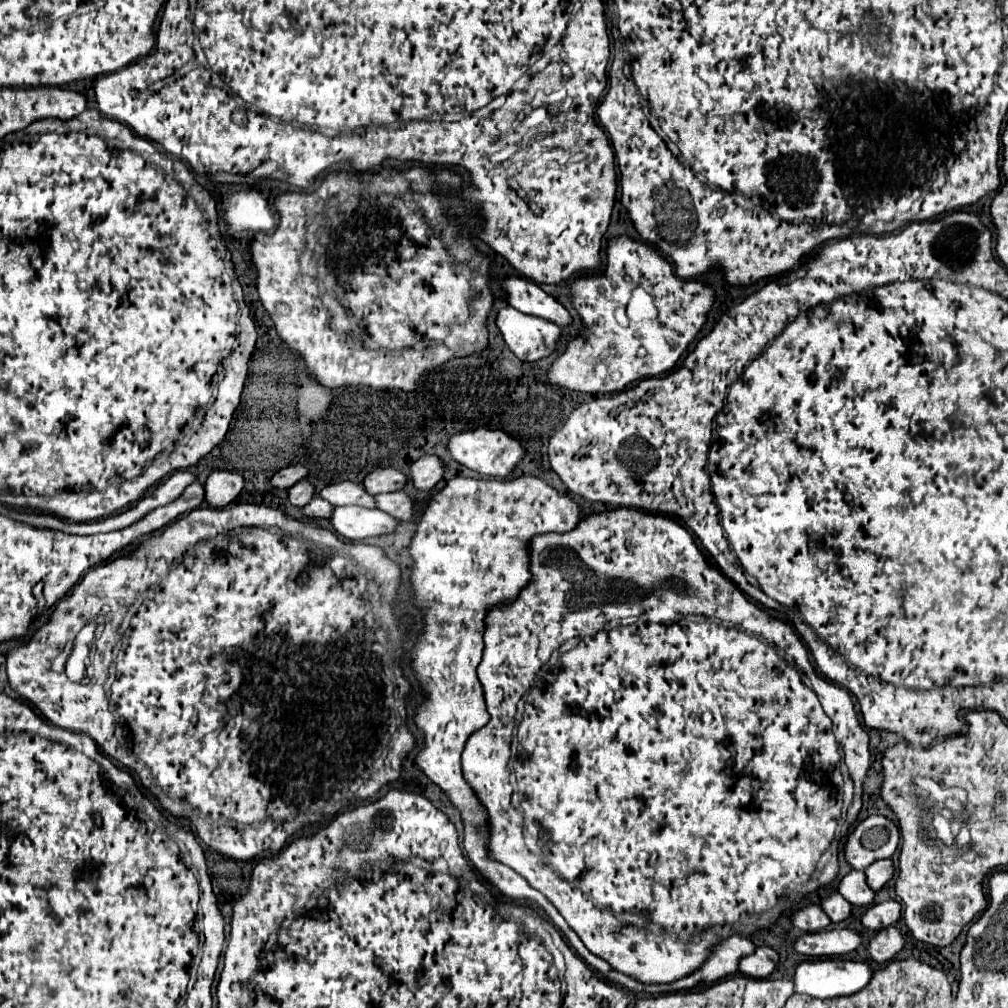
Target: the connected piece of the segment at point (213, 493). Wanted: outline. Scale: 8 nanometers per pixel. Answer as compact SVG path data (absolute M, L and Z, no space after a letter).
M218 470L208 476L204 488L206 488L206 502L218 508L234 502L240 496L244 488L244 478L240 472Z

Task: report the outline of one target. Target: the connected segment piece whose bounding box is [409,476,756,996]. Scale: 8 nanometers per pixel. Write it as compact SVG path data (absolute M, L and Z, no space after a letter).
M458 476L448 480L442 492L438 492L430 500L410 544L414 570L411 571L409 582L415 594L411 603L418 600L430 604L425 615L424 632L412 649L414 672L426 698L414 716L416 726L424 730L426 736L426 746L416 756L416 764L426 772L426 776L434 784L442 786L454 806L462 812L466 826L464 848L468 852L468 858L478 868L478 872L494 886L494 890L498 890L506 898L526 898L530 902L536 902L562 930L576 954L588 966L600 972L606 980L634 994L662 996L676 990L696 988L700 984L712 984L720 978L736 974L740 960L748 954L754 954L754 942L740 934L730 936L714 948L712 956L706 960L706 964L702 964L698 972L690 974L690 978L682 978L672 984L646 986L634 982L632 978L626 978L624 974L618 974L610 968L606 960L594 956L582 944L582 940L574 934L574 930L566 924L566 920L548 902L544 894L534 890L520 874L514 874L514 870L510 870L508 866L486 858L486 812L476 800L472 788L464 782L460 768L460 754L464 750L464 742L472 732L488 724L484 692L476 676L476 666L482 658L484 648L482 634L486 610L498 602L516 598L518 590L522 590L522 586L526 586L526 582L530 580L528 540L540 532L572 530L578 524L578 518L580 508L572 498L558 494L552 486L532 476L510 480L474 480Z

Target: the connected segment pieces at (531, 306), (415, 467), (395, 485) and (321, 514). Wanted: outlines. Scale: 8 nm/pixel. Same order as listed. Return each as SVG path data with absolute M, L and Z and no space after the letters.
M510 276L502 282L504 290L506 290L506 300L512 308L530 314L530 316L538 316L544 320L550 320L562 328L572 324L572 316L570 312L552 296L548 296L540 286L536 286L534 282L526 280L526 278L518 278L518 276Z
M426 454L410 466L410 480L418 490L430 490L444 478L444 462L438 456Z
M378 468L374 472L370 472L366 478L364 478L364 486L366 486L366 492L370 494L382 494L382 492L394 492L394 490L402 490L406 486L408 478L402 470L396 470L396 468Z
M314 496L314 500L312 500L310 504L306 504L306 506L302 508L302 512L304 512L304 516L308 516L308 518L330 518L330 514L334 512L334 506L332 506L330 502L326 502L324 498Z

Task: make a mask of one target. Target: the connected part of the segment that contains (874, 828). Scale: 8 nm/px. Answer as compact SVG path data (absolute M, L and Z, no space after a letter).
M868 816L846 840L846 860L854 870L866 870L870 862L892 858L900 844L900 828L886 816Z

